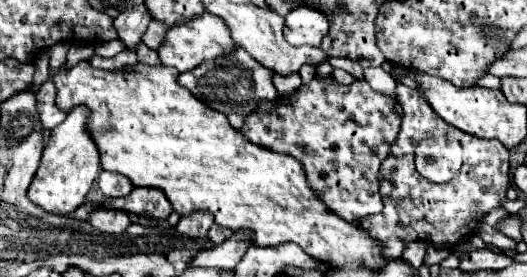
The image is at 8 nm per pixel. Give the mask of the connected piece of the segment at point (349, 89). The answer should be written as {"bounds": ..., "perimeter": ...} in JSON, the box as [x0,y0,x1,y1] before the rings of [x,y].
{"bounds":[241,78,401,220],"perimeter":[[[313,78],[311,84],[301,86],[291,96],[283,96],[279,100],[277,112],[273,114],[253,112],[253,116],[247,116],[245,124],[241,126],[241,132],[245,134],[247,140],[263,148],[297,158],[305,166],[311,188],[319,194],[319,198],[327,204],[331,212],[339,214],[343,220],[361,220],[365,216],[379,214],[383,208],[379,196],[379,168],[385,156],[389,156],[389,148],[397,138],[399,128],[401,128],[401,116],[395,112],[395,100],[381,92],[373,92],[365,80],[353,82],[351,86],[339,86],[331,78],[325,80]]]}

